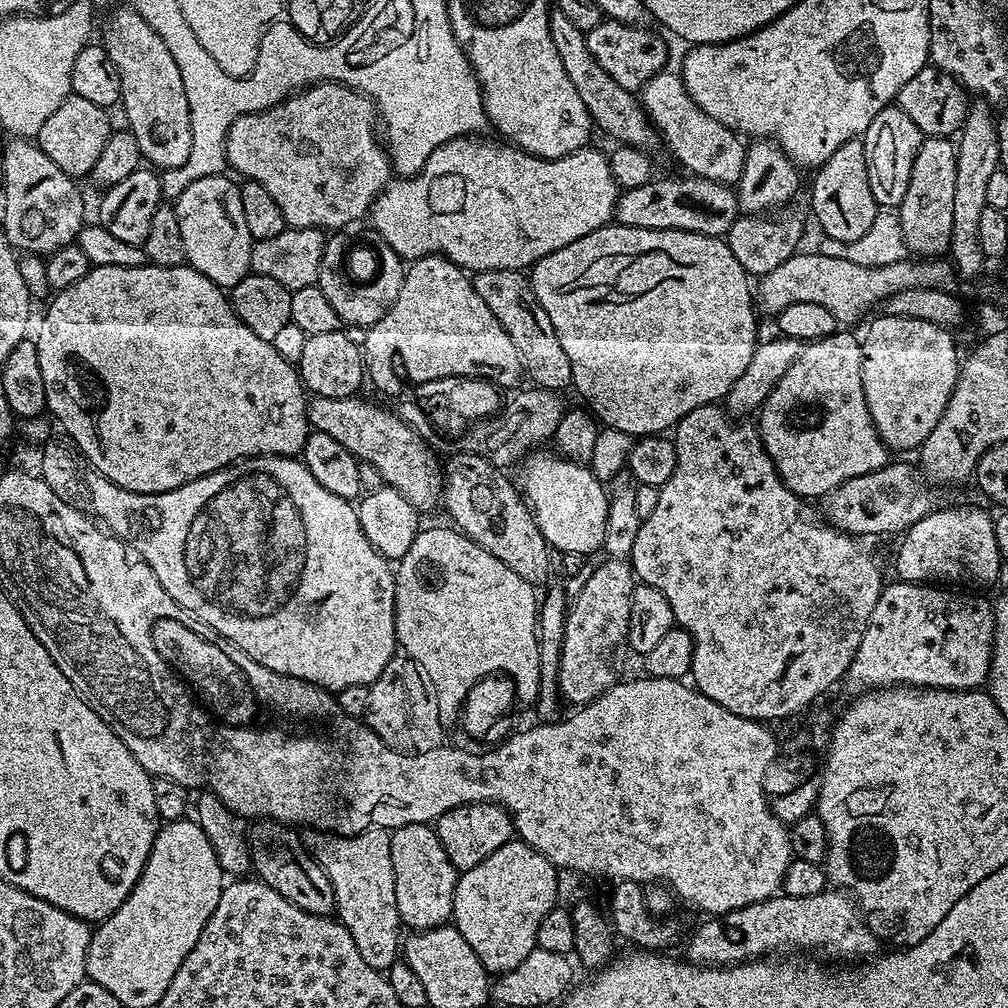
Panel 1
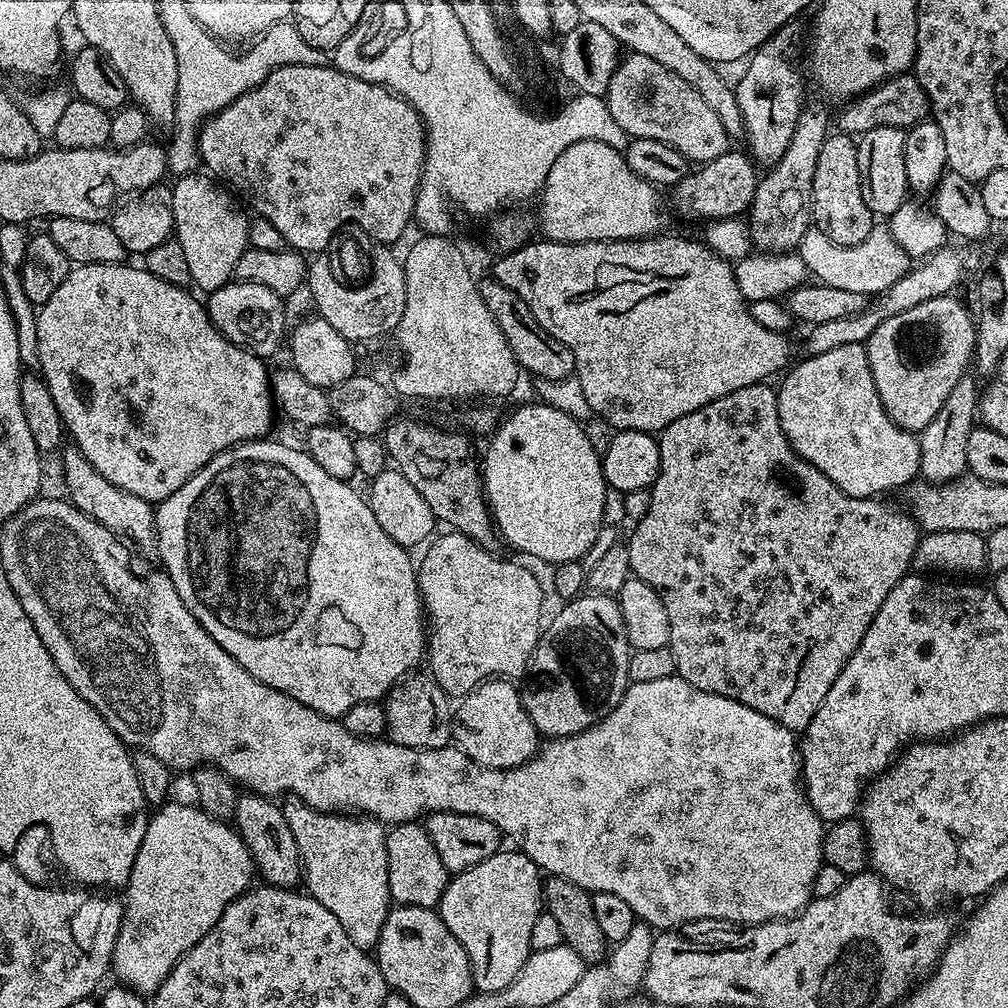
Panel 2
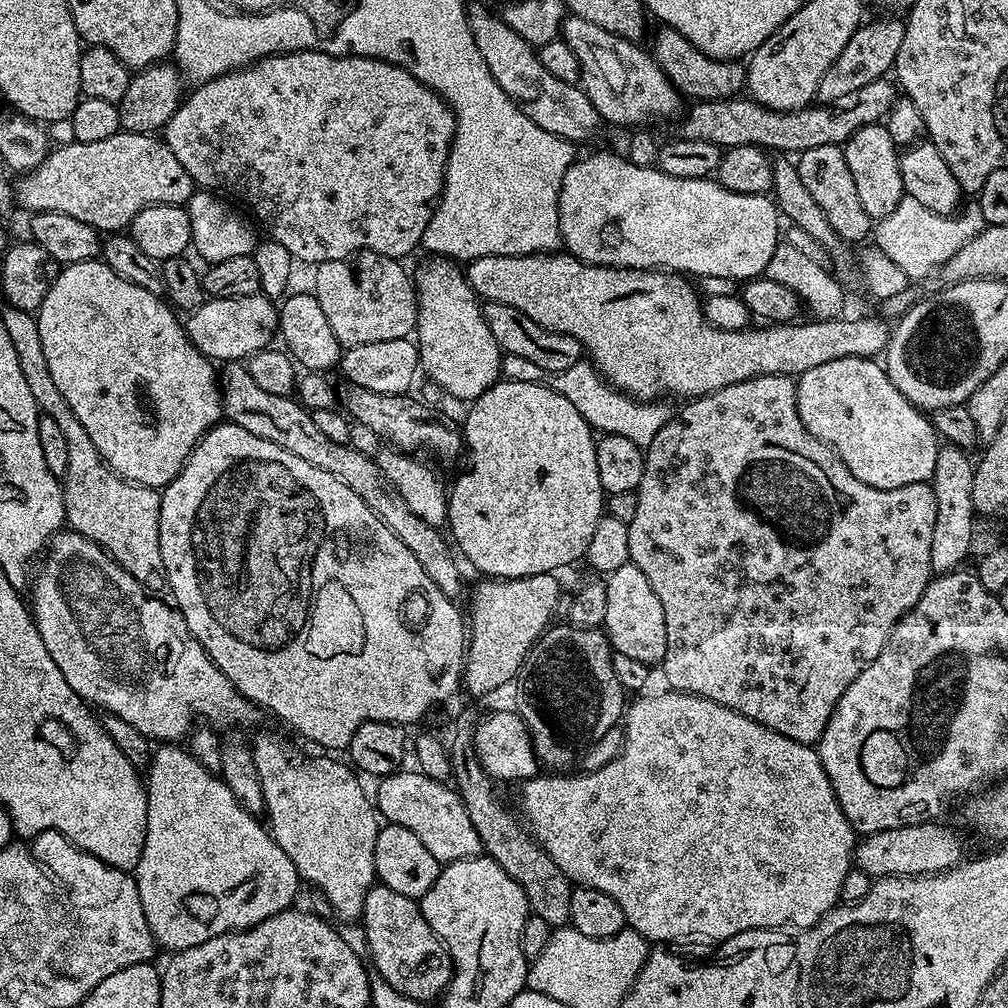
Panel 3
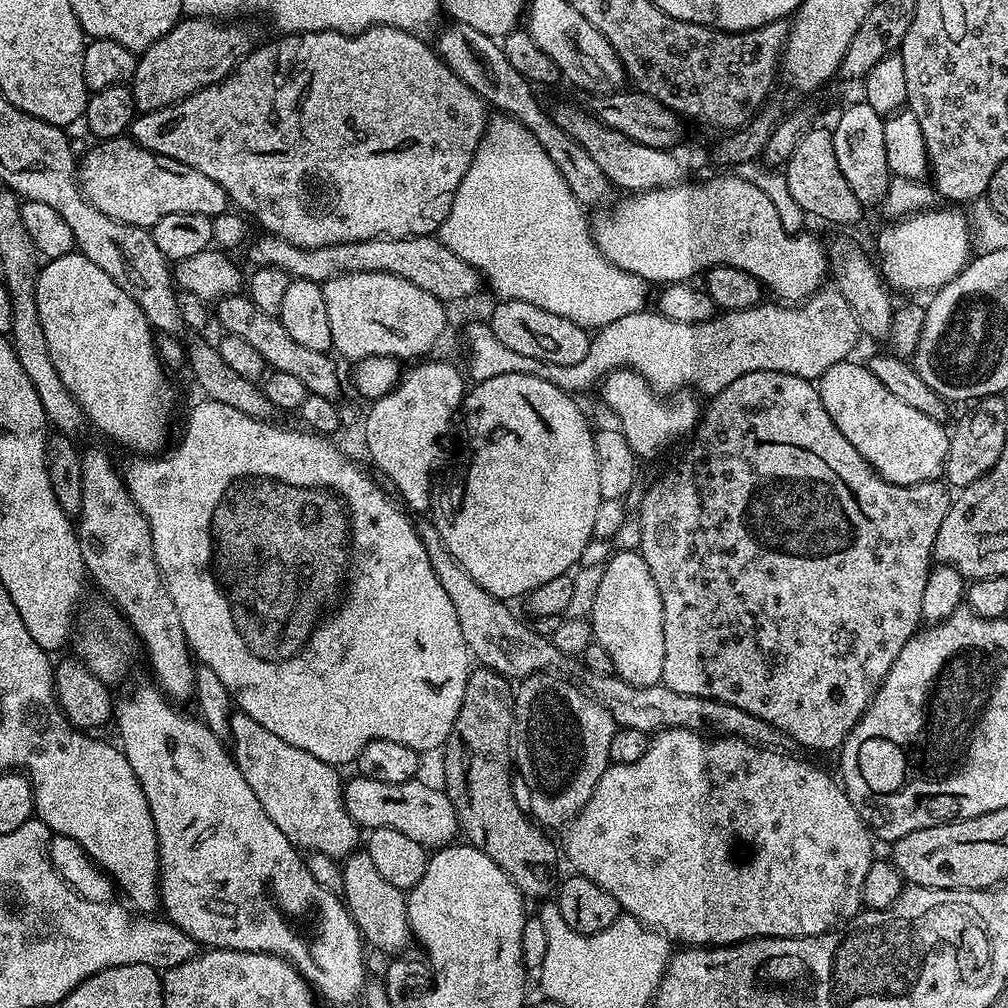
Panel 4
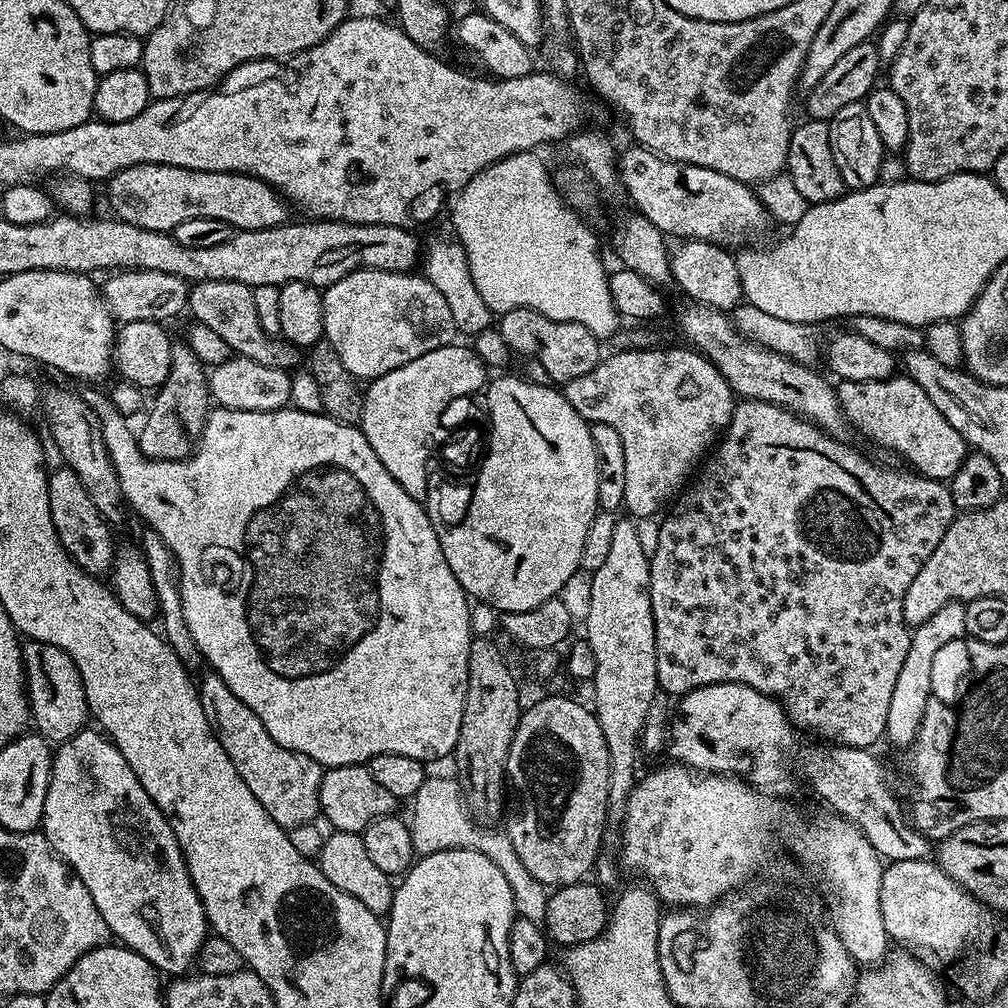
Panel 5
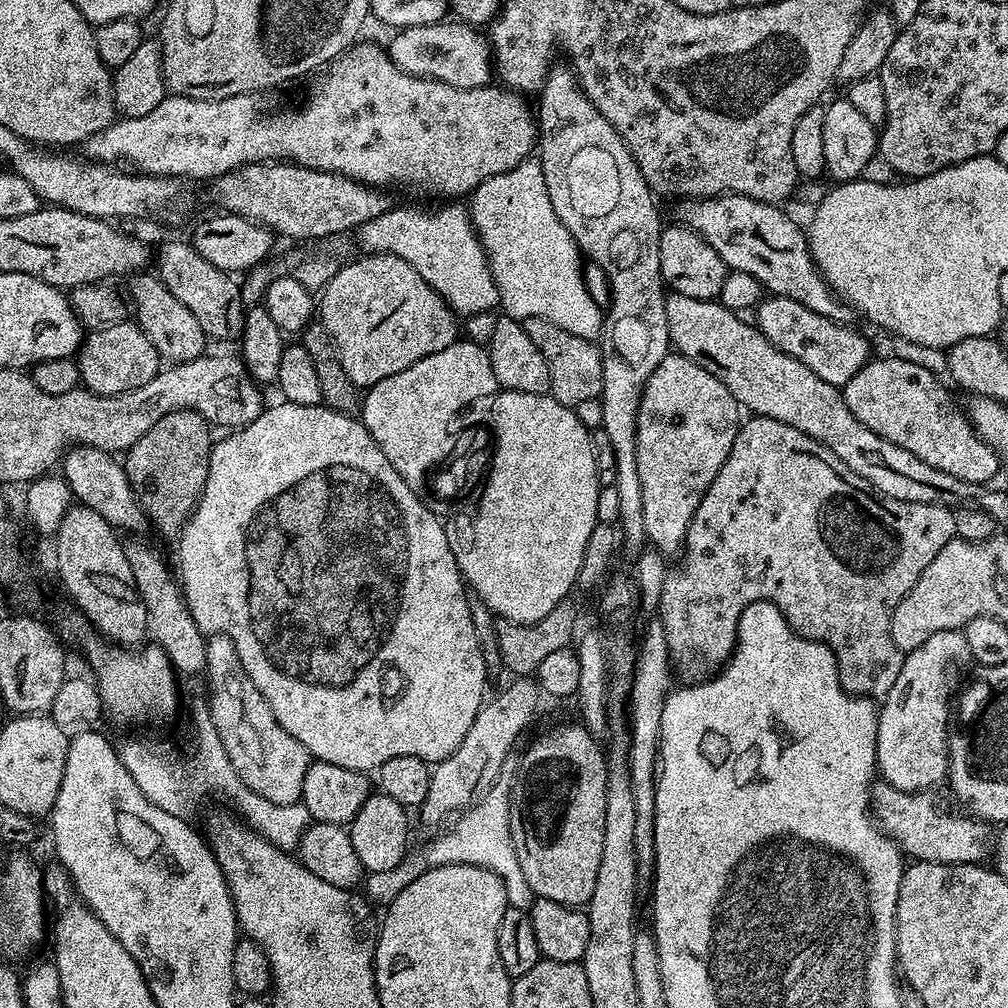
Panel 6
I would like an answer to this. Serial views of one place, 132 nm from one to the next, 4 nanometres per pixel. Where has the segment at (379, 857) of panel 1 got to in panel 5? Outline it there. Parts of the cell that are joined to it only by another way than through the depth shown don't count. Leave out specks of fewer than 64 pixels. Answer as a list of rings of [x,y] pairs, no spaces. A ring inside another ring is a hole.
[[[208,674],[204,681],[199,681],[198,691],[212,732],[218,742],[222,742],[222,750],[230,754],[234,770],[242,774],[242,782],[246,782],[254,798],[262,802],[262,810],[266,810],[266,814],[270,814],[270,818],[285,830],[313,823],[321,815],[320,783],[325,773],[321,764],[306,754],[278,746],[278,742],[266,734],[266,726],[262,726],[258,714],[254,714],[254,710],[250,710],[250,706],[246,706],[246,702],[242,702],[242,698],[238,698],[220,676]]]

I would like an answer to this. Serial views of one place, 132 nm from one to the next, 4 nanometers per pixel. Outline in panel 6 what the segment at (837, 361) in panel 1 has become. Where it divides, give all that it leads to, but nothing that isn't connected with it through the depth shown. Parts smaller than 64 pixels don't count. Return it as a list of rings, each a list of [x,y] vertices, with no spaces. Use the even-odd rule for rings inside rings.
[[[891,354],[885,356],[885,360],[869,359],[862,370],[858,370],[858,374],[844,384],[844,401],[846,406],[850,406],[850,414],[854,414],[862,426],[874,430],[874,434],[894,442],[894,446],[902,446],[902,450],[910,450],[910,454],[934,466],[934,470],[946,470],[946,474],[954,474],[954,478],[962,478],[962,482],[971,484],[987,485],[992,482],[1000,472],[1000,460],[994,449],[973,430],[967,415],[956,409],[956,400],[944,389],[944,380],[911,362],[900,361]]]

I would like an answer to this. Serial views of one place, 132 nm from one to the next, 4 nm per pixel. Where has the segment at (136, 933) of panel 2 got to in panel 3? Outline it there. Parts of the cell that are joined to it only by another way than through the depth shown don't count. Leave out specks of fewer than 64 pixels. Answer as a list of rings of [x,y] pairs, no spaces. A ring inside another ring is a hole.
[[[160,746],[157,748],[160,749],[157,752],[155,749],[151,753],[150,763],[146,769],[146,791],[148,794],[146,842],[142,846],[142,854],[138,858],[138,866],[134,870],[134,887],[138,890],[138,898],[142,902],[146,922],[150,926],[152,937],[156,940],[157,945],[161,949],[169,948],[169,953],[175,954],[190,946],[198,946],[218,934],[239,932],[241,928],[252,928],[258,922],[293,907],[295,900],[292,899],[295,898],[296,891],[302,887],[302,881],[296,872],[294,862],[290,862],[290,858],[286,858],[282,846],[278,846],[278,842],[274,842],[267,827],[240,805],[238,798],[234,798],[234,794],[230,794],[230,790],[217,773],[206,770],[206,766],[199,764],[183,747]]]

